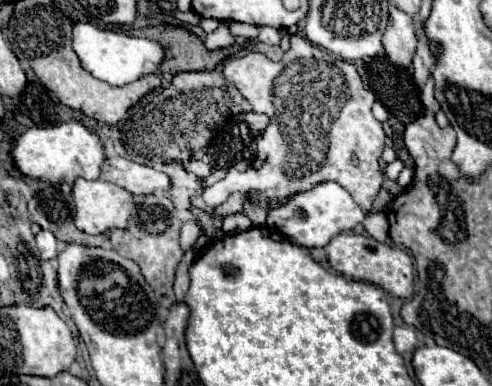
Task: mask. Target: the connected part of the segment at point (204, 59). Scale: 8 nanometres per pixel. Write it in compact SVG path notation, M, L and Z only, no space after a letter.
M154 26L140 30L140 34L156 40L164 48L166 58L160 66L162 74L214 70L228 58L226 50L206 50L204 42L182 26Z

